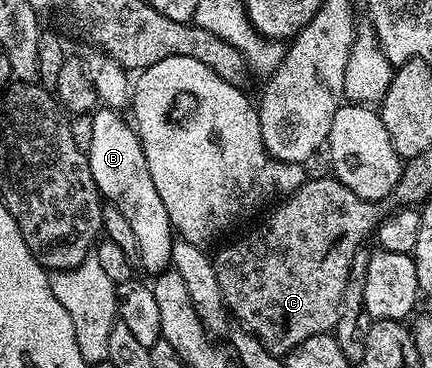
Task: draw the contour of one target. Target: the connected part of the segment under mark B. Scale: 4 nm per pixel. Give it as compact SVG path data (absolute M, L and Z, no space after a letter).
M100 107L92 114L92 141L87 151L89 169L92 172L92 179L96 181L98 194L105 202L113 205L122 216L125 217L133 234L135 234L140 251L139 264L149 272L150 275L158 274L167 270L171 264L171 247L174 244L175 236L171 225L171 219L168 217L168 211L156 190L156 185L152 182L151 174L148 172L147 159L144 157L142 142L137 135L137 130L113 108Z

